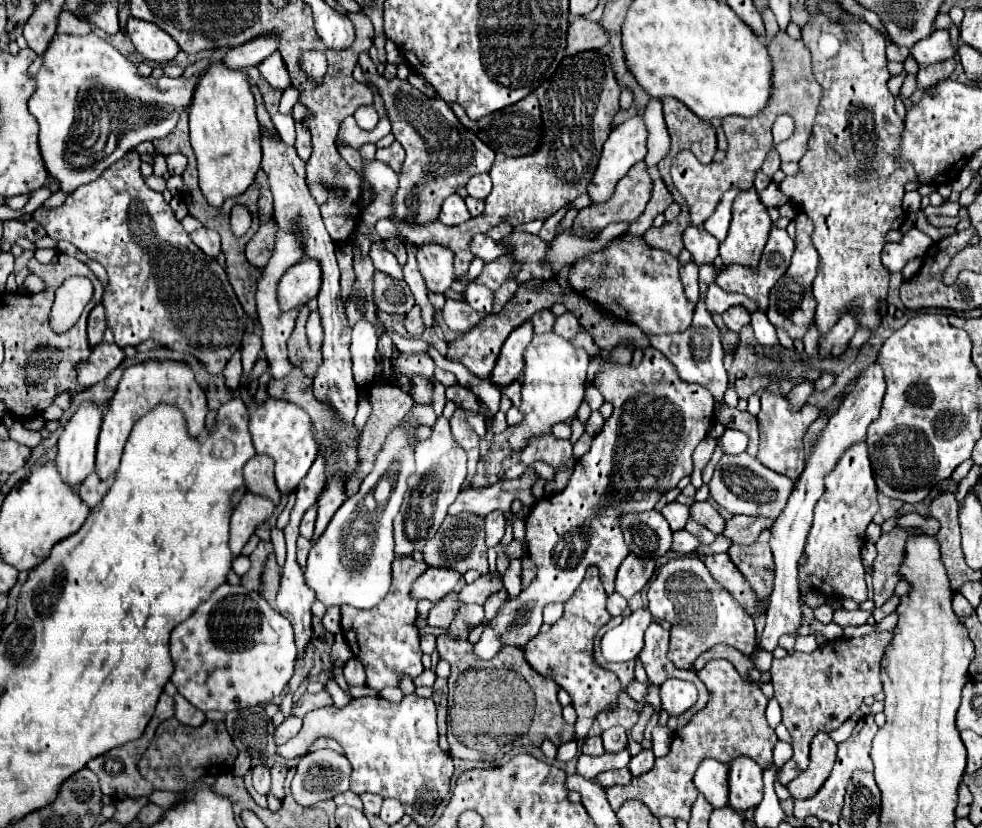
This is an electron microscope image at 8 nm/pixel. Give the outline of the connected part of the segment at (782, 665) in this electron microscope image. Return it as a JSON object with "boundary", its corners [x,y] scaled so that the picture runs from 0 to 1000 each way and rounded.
{"boundary":[[[910,761],[888,763],[876,771],[855,771],[839,775],[829,787],[809,787],[786,800],[788,843],[796,855],[796,872],[807,886],[807,915],[794,928],[792,944],[802,947],[823,928],[825,896],[831,884],[847,884],[857,877],[884,841],[898,836],[896,800],[902,780],[910,771]]]}

